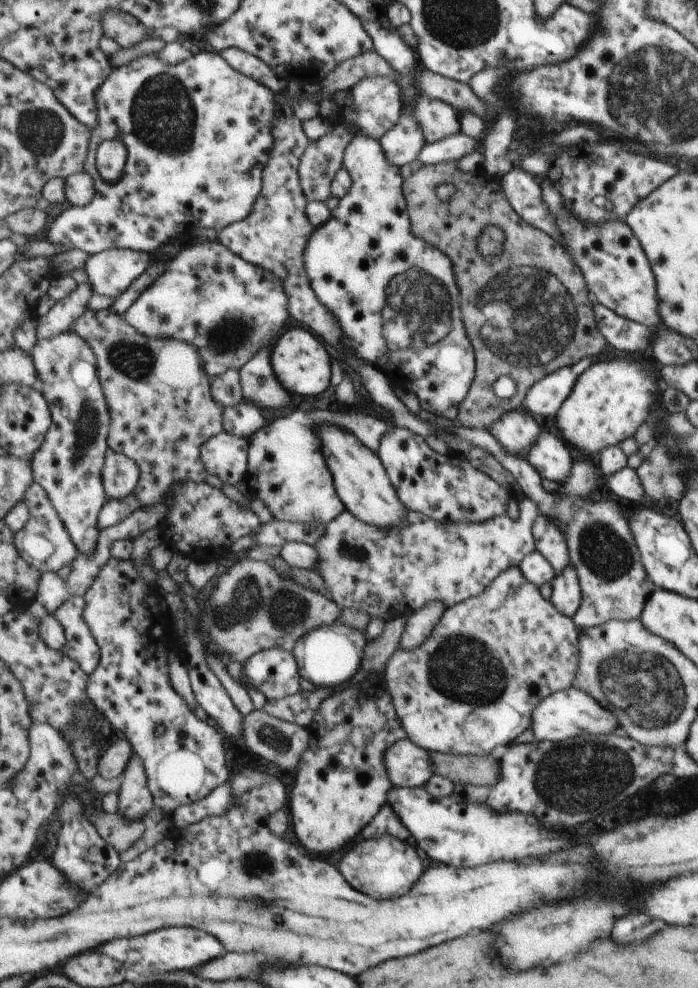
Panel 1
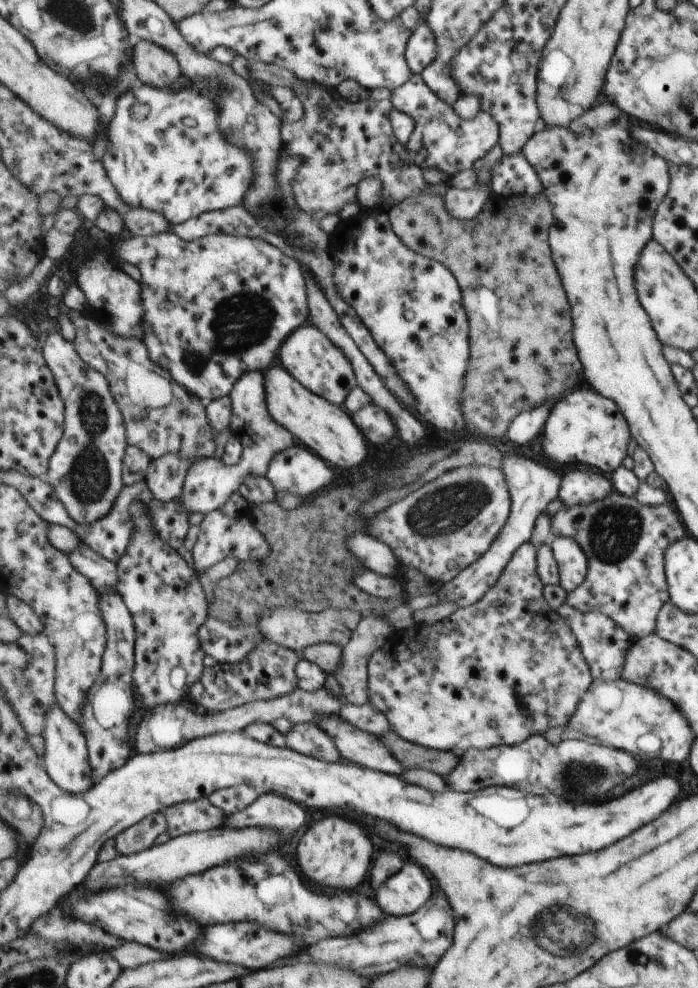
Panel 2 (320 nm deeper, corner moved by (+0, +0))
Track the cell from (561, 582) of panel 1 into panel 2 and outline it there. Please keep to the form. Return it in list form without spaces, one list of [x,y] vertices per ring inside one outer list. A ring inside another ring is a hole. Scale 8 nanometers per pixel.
[[[558,536],[550,544],[559,563],[561,586],[570,593],[585,582],[589,559],[575,537]]]

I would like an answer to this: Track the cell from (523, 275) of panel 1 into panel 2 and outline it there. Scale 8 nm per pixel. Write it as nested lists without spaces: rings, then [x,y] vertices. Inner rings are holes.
[[[541,194],[536,199],[532,198],[512,198],[493,196],[486,202],[485,210],[471,220],[460,221],[448,213],[443,197],[435,195],[415,195],[405,199],[402,203],[397,203],[388,212],[394,231],[399,235],[404,243],[415,252],[421,253],[437,262],[445,264],[453,276],[459,282],[461,288],[461,298],[463,298],[463,308],[467,310],[469,318],[469,339],[470,339],[470,368],[465,378],[465,394],[462,398],[462,411],[466,422],[465,428],[470,437],[494,439],[503,438],[508,434],[514,418],[518,417],[527,409],[534,409],[544,404],[545,398],[562,400],[562,398],[577,390],[577,384],[583,379],[583,365],[577,348],[575,348],[573,334],[573,320],[571,320],[571,304],[567,302],[566,290],[564,289],[561,275],[554,261],[553,250],[550,245],[550,230],[557,224],[554,216],[554,207],[548,196]]]

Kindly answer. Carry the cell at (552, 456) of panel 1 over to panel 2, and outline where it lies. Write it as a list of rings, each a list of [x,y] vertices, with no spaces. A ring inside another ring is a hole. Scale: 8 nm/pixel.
[[[582,466],[563,469],[559,498],[568,507],[585,506],[604,499],[613,492],[612,482]]]

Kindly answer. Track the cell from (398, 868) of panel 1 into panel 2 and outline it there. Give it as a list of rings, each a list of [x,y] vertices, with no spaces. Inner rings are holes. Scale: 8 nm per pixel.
[[[409,862],[397,876],[379,888],[379,904],[391,916],[407,916],[417,912],[431,898],[433,884],[421,866]]]

